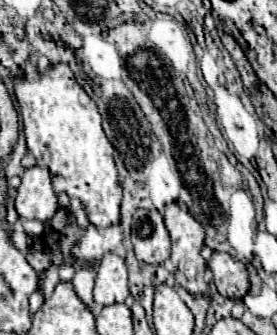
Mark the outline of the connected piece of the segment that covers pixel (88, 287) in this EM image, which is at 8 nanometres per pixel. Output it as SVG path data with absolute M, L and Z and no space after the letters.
M82 268L82 270L76 270L74 278L72 278L72 286L74 286L74 292L78 294L78 298L88 306L88 310L92 314L98 314L100 306L94 302L92 298L92 286L94 286L94 278L96 278L96 270L94 268Z

